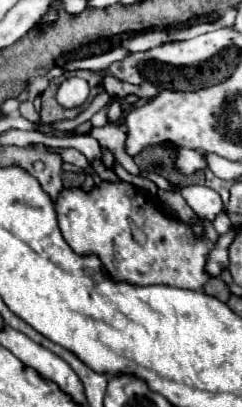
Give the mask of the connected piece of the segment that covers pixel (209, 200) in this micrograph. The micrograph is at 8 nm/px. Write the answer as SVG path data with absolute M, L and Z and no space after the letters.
M189 185L189 187L183 187L181 189L181 195L187 201L187 205L201 219L213 221L223 211L223 201L221 201L219 193L213 191L211 187L205 187L205 185Z

